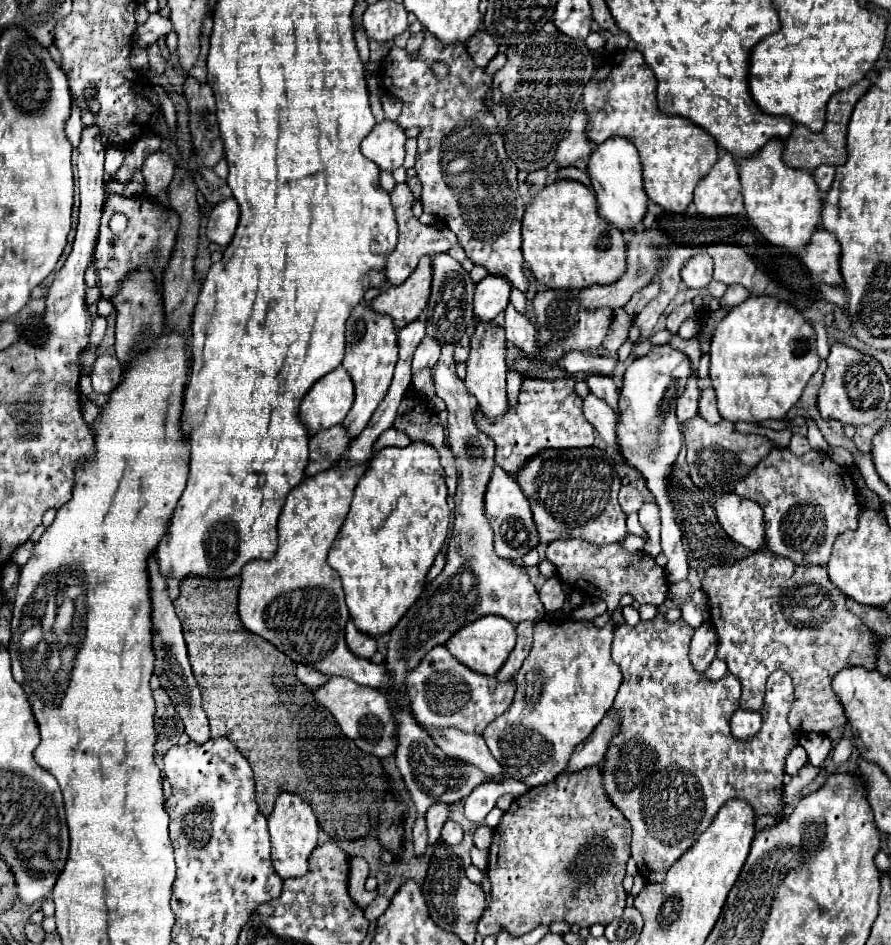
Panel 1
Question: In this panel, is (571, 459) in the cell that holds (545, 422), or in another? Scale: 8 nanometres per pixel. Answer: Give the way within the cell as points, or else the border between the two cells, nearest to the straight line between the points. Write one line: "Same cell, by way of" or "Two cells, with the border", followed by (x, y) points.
Two cells, with the border (515, 477), (519, 470), (527, 462), (531, 461), (531, 458), (541, 454), (543, 450), (590, 448), (596, 444)

